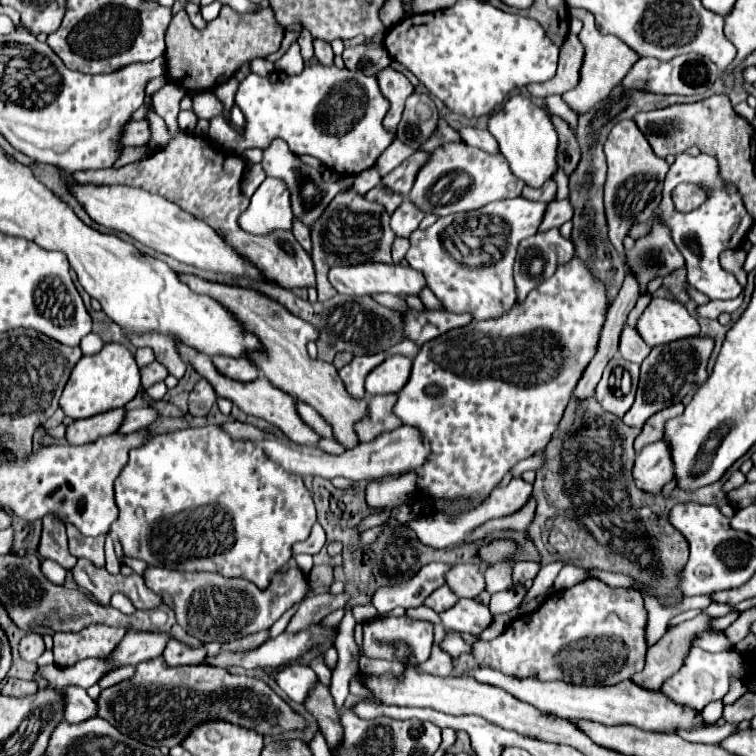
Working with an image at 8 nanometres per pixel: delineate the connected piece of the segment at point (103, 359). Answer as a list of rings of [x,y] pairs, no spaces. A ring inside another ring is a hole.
[[[106,342],[98,354],[82,356],[82,360],[78,360],[62,392],[60,406],[66,412],[66,416],[74,420],[88,418],[112,408],[126,406],[138,394],[138,390],[140,390],[140,370],[132,352],[122,344]]]

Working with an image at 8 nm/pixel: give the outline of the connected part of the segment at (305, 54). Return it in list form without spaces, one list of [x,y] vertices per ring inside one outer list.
[[[302,30],[300,38],[298,38],[298,44],[300,44],[300,52],[302,52],[302,58],[304,62],[308,62],[314,54],[312,54],[312,36],[308,30]]]

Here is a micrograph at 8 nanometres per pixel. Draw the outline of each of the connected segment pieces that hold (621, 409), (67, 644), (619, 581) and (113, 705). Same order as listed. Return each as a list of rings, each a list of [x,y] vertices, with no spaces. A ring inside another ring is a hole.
[[[614,356],[608,362],[602,380],[596,386],[596,398],[604,406],[604,410],[616,416],[624,416],[626,410],[630,410],[638,386],[638,370],[640,370],[638,364],[628,362],[622,356]],[[624,372],[628,372],[630,382],[622,380]]]
[[[88,626],[80,632],[54,634],[54,662],[58,666],[72,666],[78,660],[92,656],[106,656],[122,640],[122,628]]]
[[[588,568],[587,577],[599,578],[603,582],[606,582],[609,586],[614,587],[630,588],[630,586],[642,586],[642,584],[634,582],[632,578],[628,578],[628,576],[618,574],[617,572],[608,572],[608,570],[598,570],[598,568]],[[592,570],[596,570],[596,576],[590,576],[590,572],[592,572]]]
[[[162,656],[138,664],[132,680],[104,690],[98,698],[98,708],[98,716],[116,726],[116,730],[156,748],[180,744],[196,724],[210,718],[226,718],[264,736],[304,728],[304,720],[262,680],[234,676],[208,664],[170,668]]]

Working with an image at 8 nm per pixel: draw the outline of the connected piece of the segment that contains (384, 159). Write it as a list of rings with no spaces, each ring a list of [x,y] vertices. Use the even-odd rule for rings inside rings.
[[[394,140],[394,144],[390,144],[390,148],[386,148],[386,152],[382,152],[382,156],[378,158],[376,170],[380,172],[380,176],[386,176],[396,166],[400,166],[410,154],[412,154],[410,148],[406,148],[400,140]]]

